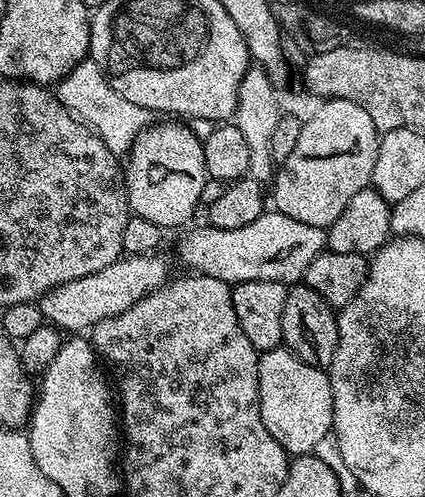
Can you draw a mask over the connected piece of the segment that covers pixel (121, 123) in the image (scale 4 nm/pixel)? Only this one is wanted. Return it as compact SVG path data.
M92 60L80 62L70 74L56 83L55 93L63 108L67 108L90 130L94 130L103 140L103 144L107 144L107 148L111 148L111 152L118 156L128 155L137 137L151 125L150 111L139 108L139 104L131 104L131 100L119 96L119 92L111 88L99 64Z

